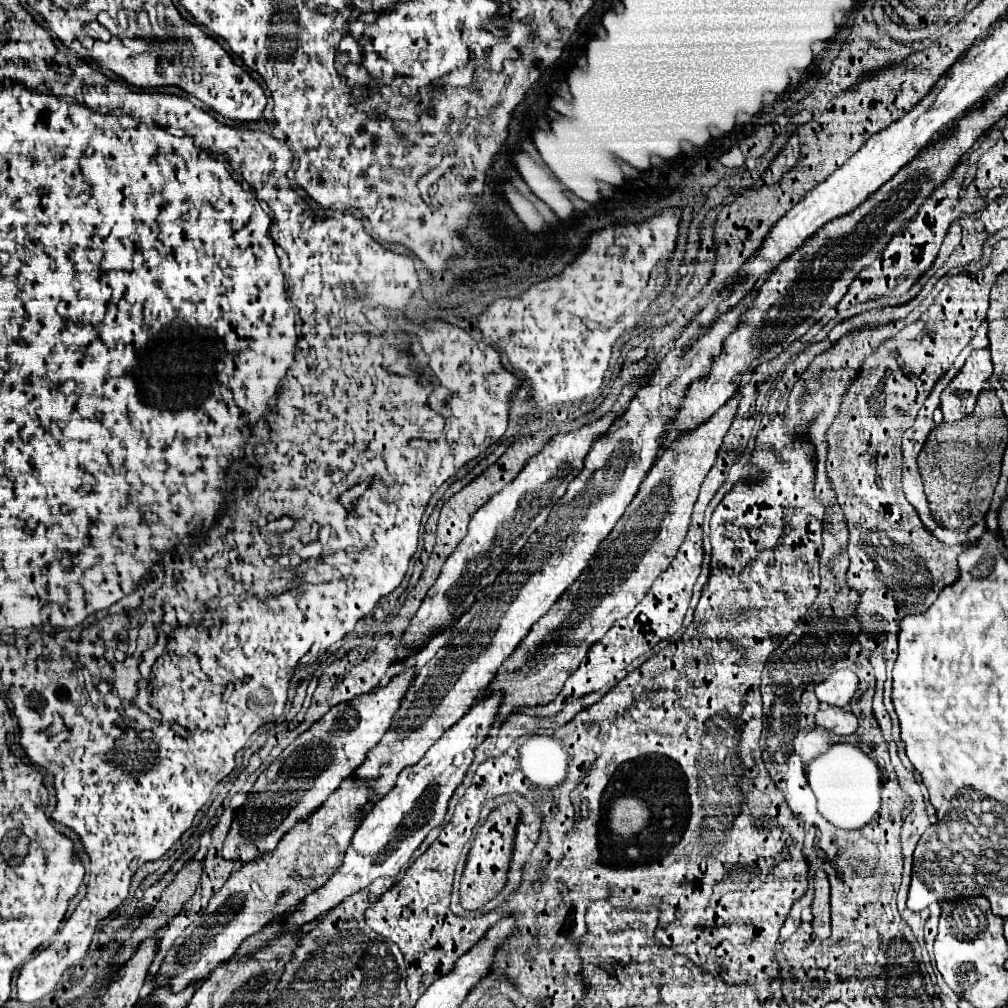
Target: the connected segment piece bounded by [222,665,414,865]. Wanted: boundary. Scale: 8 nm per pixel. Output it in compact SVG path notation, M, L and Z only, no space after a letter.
M408 665L400 675L376 693L366 693L350 703L332 707L320 721L316 721L306 733L298 735L278 759L258 777L246 801L236 809L232 827L222 845L222 857L226 861L242 861L248 865L264 853L272 853L286 831L298 821L306 821L314 809L318 809L340 783L354 773L366 759L366 753L380 741L390 727L398 705L414 681L414 665Z

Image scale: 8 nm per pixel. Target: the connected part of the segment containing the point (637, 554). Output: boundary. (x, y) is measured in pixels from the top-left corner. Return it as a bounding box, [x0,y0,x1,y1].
[486,395,740,719]

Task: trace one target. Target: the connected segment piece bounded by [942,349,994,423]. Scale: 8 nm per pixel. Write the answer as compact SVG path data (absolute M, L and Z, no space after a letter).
M980 349L972 351L962 371L942 393L942 413L946 423L954 423L974 411L980 391L986 389L986 381L994 373L990 351Z

